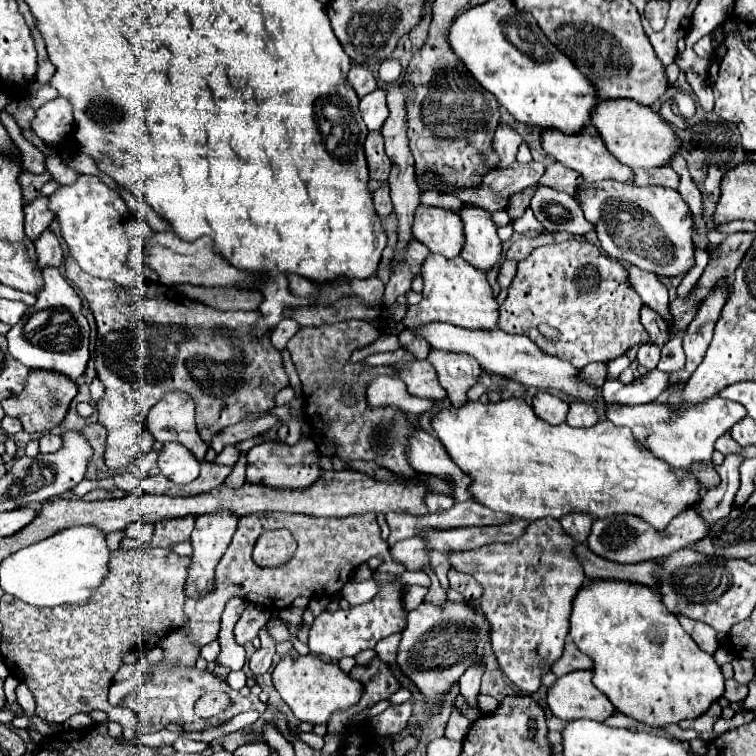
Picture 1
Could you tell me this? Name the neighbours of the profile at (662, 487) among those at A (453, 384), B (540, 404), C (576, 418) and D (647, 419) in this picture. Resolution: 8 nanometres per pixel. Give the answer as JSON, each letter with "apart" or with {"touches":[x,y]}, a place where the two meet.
{"A":{"touches":[459,407]},"B":{"touches":[543,419]},"C":{"touches":[580,427]},"D":{"touches":[642,445]}}

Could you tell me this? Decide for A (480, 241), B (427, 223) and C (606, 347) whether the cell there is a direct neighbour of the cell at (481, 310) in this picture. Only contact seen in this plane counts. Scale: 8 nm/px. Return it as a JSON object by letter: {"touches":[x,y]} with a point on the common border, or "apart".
{"A":{"touches":[471,264]},"B":{"touches":[444,255]},"C":{"touches":[498,317]}}

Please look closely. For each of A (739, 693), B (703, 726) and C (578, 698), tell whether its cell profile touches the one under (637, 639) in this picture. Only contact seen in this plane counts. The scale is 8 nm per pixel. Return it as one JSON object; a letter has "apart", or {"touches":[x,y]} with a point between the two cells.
{"A":{"touches":[724,687]},"B":{"touches":[706,709]},"C":{"touches":[601,692]}}

